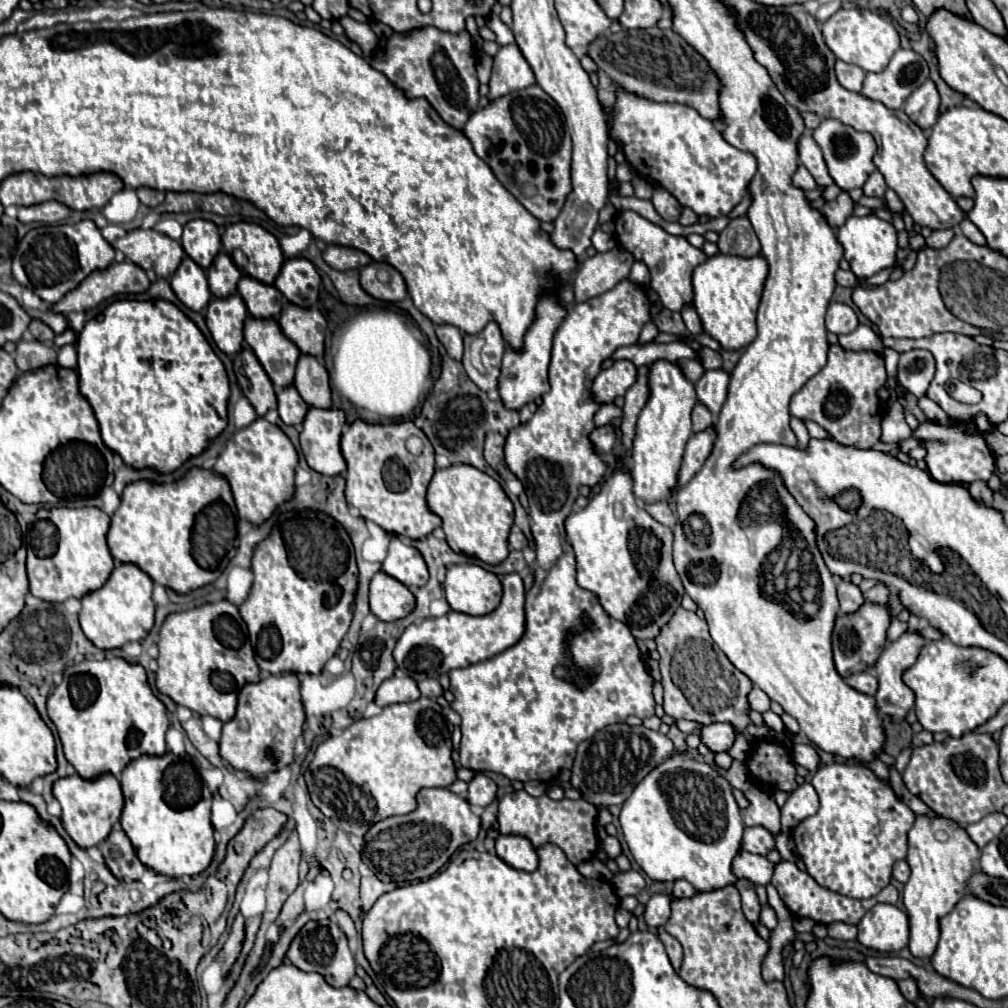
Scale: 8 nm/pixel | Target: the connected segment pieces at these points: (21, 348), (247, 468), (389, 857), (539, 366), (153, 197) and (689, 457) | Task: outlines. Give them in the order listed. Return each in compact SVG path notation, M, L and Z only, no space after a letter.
M20 338L16 342L16 366L22 372L54 364L56 362L56 348L50 348L48 344L42 344L38 340L24 340Z
M256 418L250 426L236 430L226 448L216 458L214 470L222 474L230 486L236 500L238 516L260 524L272 516L274 508L294 494L294 470L298 464L298 454L290 438L266 418Z
M422 788L416 796L416 810L404 816L390 816L366 832L366 850L374 874L382 882L412 882L430 878L462 846L476 840L480 818L472 814L466 798L448 788Z
M552 294L540 298L538 308L536 308L536 320L524 336L524 350L514 352L514 350L506 348L506 354L502 358L500 378L498 378L498 396L508 410L520 410L550 390L548 364L550 364L552 338L564 316L566 316L566 310L558 304L558 300Z
M142 186L142 188L138 188L136 192L138 192L140 202L146 204L146 206L150 206L150 208L156 208L156 206L164 200L164 192L154 190L154 188L144 188L144 186Z
M714 426L706 428L706 432L696 432L690 436L690 440L686 444L686 452L684 452L684 462L680 468L678 488L686 486L690 482L690 478L702 468L702 464L706 462L706 458L710 456L710 452L714 448L714 440L716 440Z

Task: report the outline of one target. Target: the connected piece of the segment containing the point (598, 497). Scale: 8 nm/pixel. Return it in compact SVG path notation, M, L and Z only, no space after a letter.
M638 366L638 378L624 396L626 402L620 424L622 438L618 440L618 446L626 452L620 456L622 466L612 470L586 508L572 512L566 518L568 542L576 552L578 584L590 592L596 592L604 610L612 618L624 622L638 640L654 640L670 622L684 596L682 580L672 562L672 530L656 522L642 506L638 506L632 494L628 462L632 454L632 440L636 436L638 414L650 396L646 372L650 372L648 366Z

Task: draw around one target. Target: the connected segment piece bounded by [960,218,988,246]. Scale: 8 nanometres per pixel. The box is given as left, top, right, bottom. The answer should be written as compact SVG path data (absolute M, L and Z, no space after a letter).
M968 218L960 224L960 230L962 230L962 234L964 234L970 242L976 242L978 246L988 246L986 240L984 240L984 236L982 236L982 232L980 232Z

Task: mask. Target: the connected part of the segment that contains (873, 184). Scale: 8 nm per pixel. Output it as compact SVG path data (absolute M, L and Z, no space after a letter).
M874 170L874 172L870 174L870 178L866 180L866 184L862 186L864 196L878 196L878 198L884 196L886 188L888 188L888 186L886 186L886 180L884 180L884 176L882 176L878 170Z

